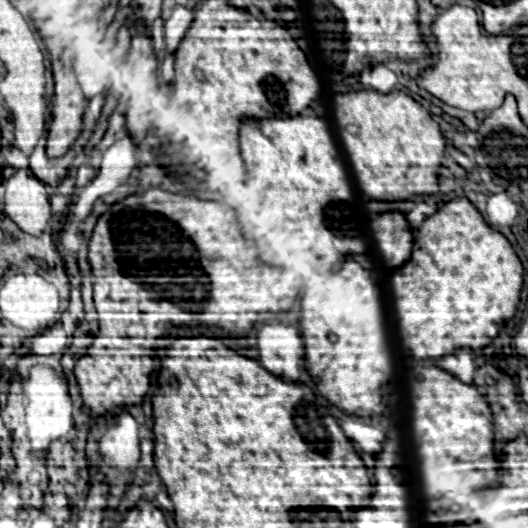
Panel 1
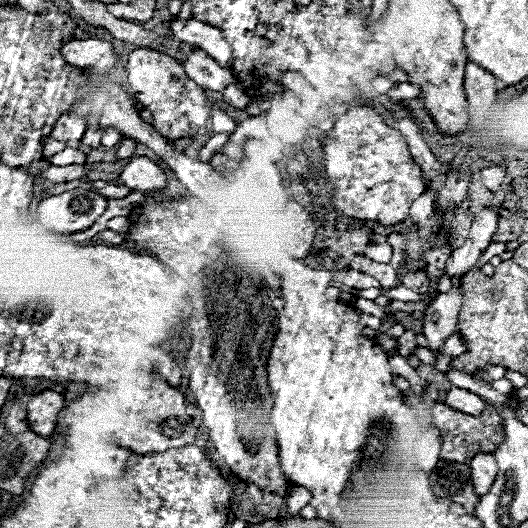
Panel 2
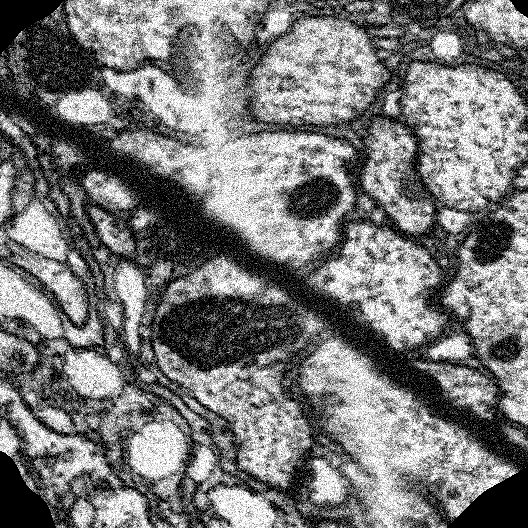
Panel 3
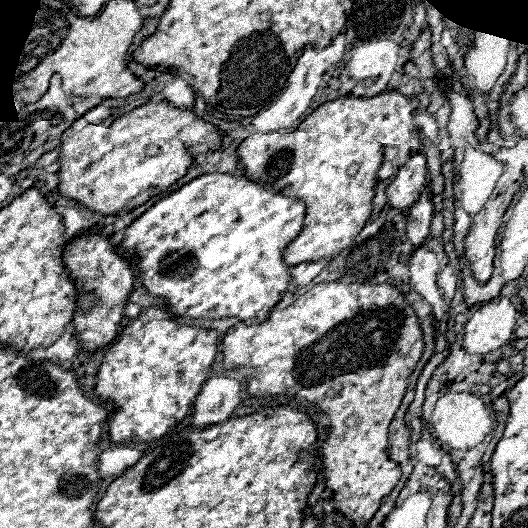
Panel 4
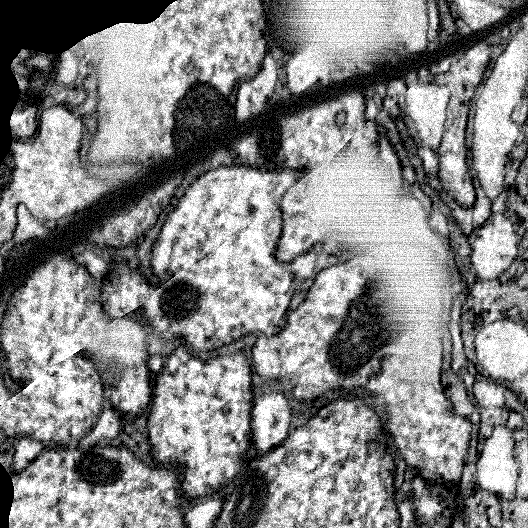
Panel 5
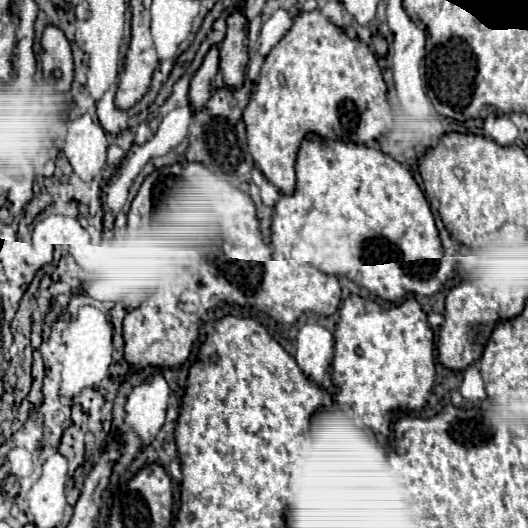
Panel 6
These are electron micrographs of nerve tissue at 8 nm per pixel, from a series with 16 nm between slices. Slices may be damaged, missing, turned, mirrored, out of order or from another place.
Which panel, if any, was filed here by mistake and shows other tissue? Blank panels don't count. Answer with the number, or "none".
2

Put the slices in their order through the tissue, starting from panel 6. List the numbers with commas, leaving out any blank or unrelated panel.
6, 1, 3, 5, 4

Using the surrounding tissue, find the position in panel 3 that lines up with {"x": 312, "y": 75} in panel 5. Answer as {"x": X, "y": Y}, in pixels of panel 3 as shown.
{"x": 87, "y": 118}

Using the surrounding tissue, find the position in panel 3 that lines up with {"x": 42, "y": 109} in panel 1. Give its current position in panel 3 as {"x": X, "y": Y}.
{"x": 39, "y": 295}

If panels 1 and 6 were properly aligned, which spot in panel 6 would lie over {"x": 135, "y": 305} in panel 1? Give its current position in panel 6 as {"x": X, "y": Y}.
{"x": 195, "y": 274}

